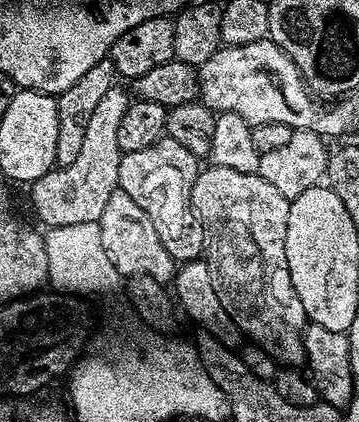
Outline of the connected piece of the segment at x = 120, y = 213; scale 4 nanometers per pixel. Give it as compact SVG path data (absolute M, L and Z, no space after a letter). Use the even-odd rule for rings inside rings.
M121 190L111 192L108 206L97 220L100 228L100 237L103 239L104 250L114 264L115 273L132 272L131 274L145 274L156 278L163 286L173 281L176 271L176 261L172 254L160 242L160 234L156 234L156 226L152 226L152 218L128 198Z

